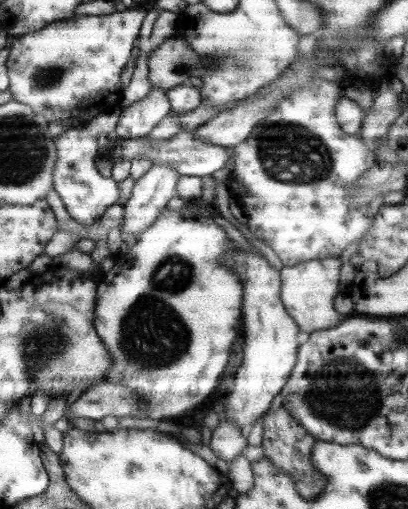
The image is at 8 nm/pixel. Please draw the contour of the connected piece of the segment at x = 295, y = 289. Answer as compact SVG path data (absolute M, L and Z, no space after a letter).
M327 257L319 260L308 260L295 266L282 268L282 299L291 318L302 327L303 332L335 328L348 315L335 310L335 297L339 294L339 272L342 261L338 257Z

